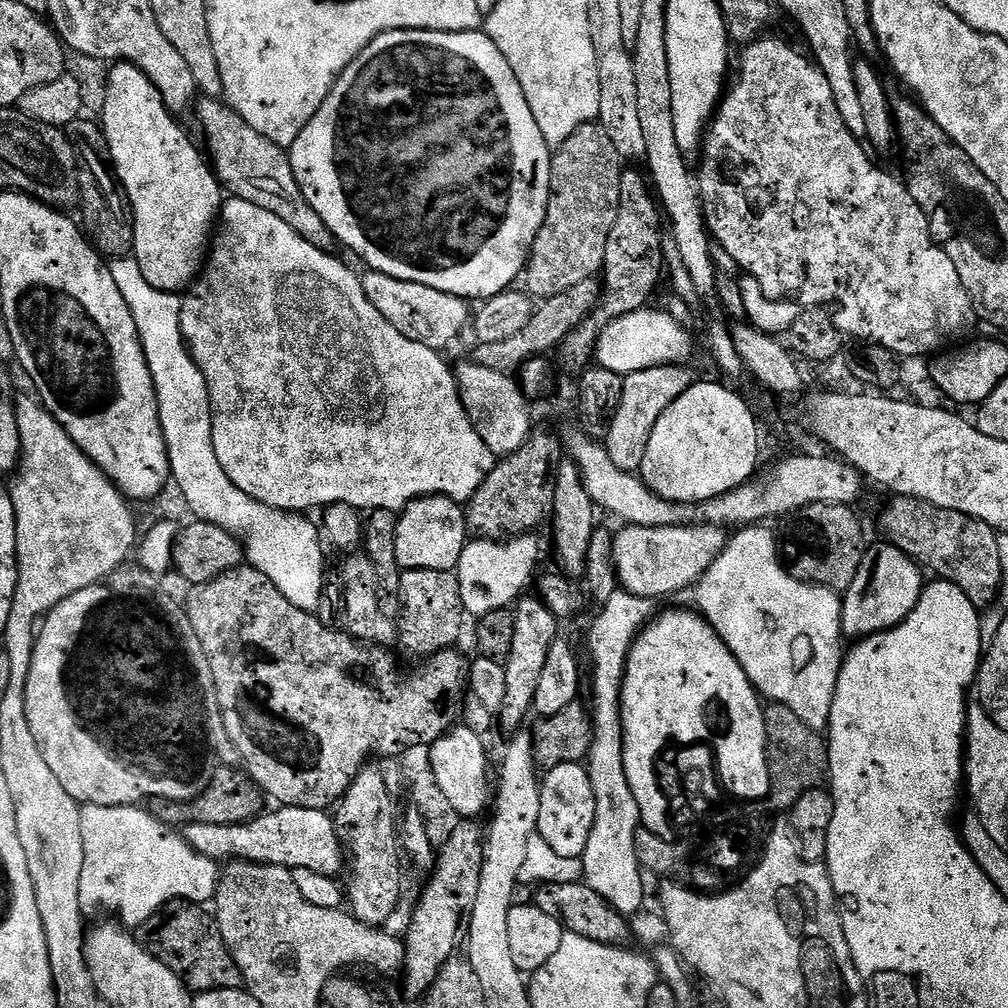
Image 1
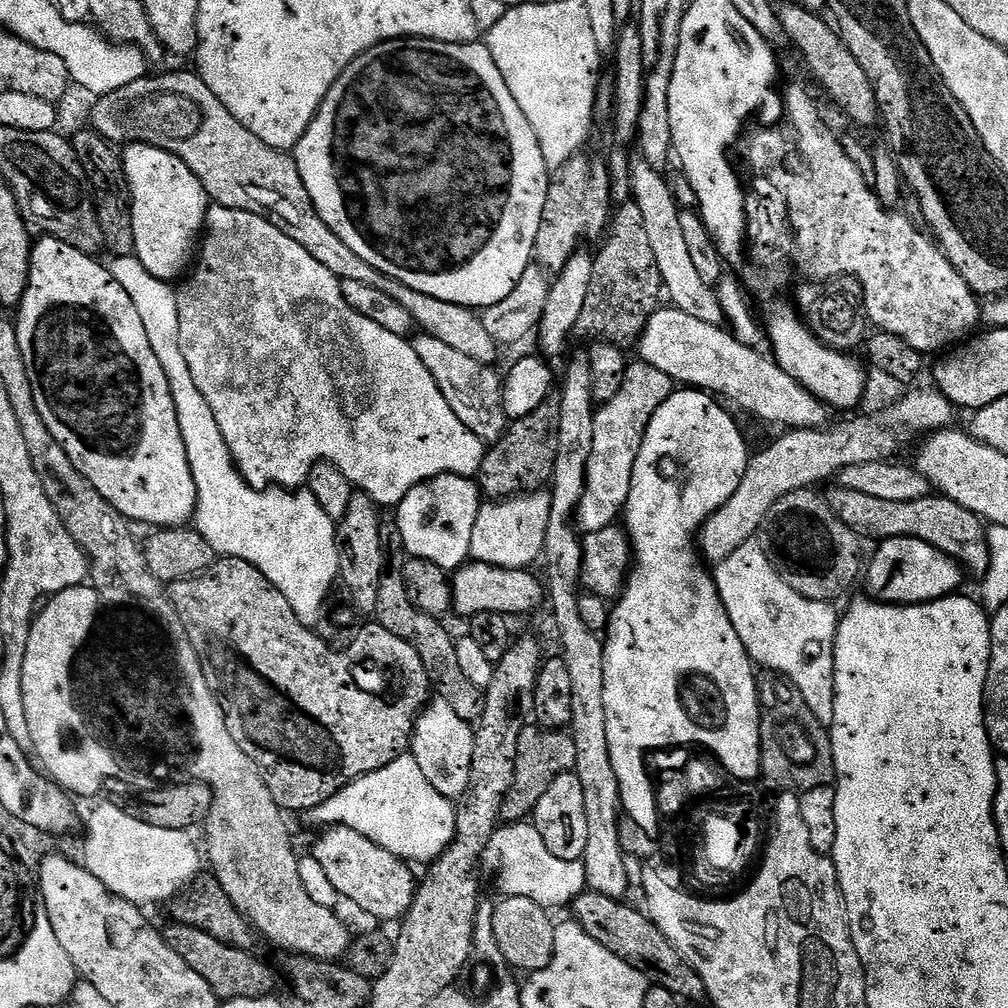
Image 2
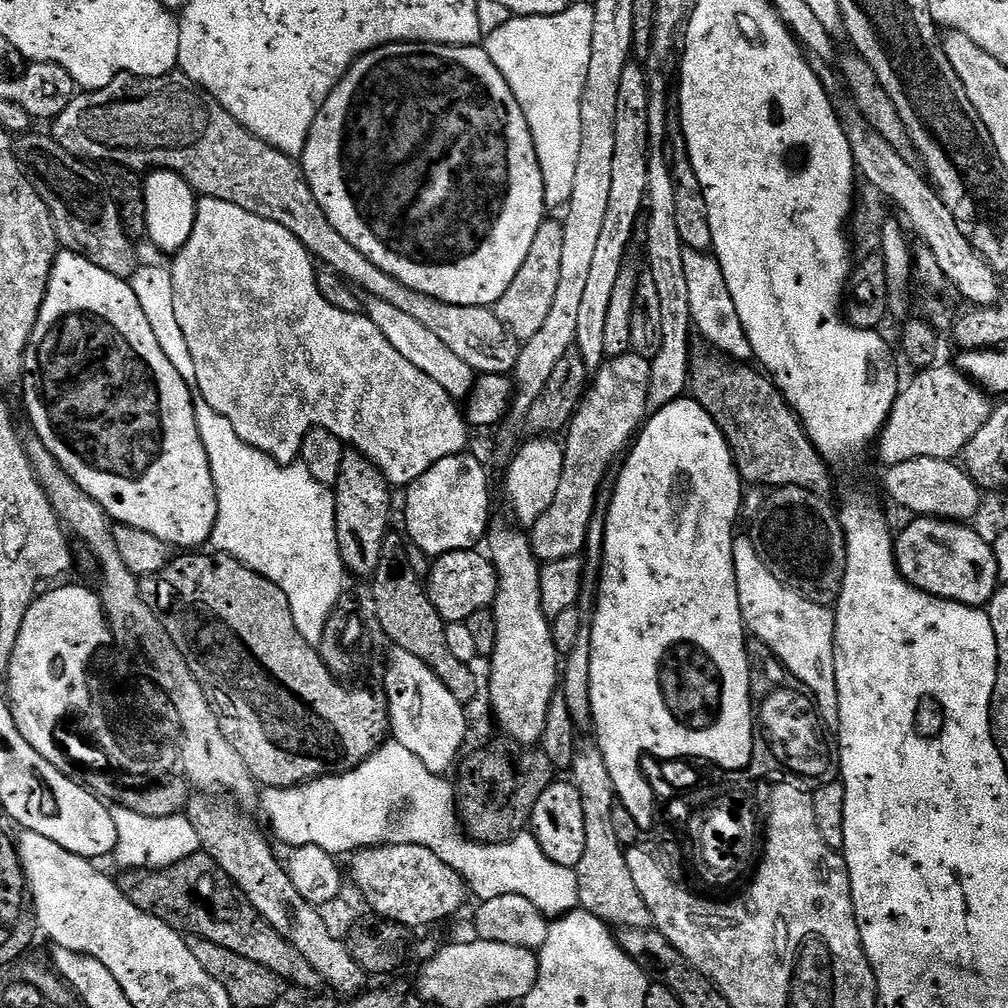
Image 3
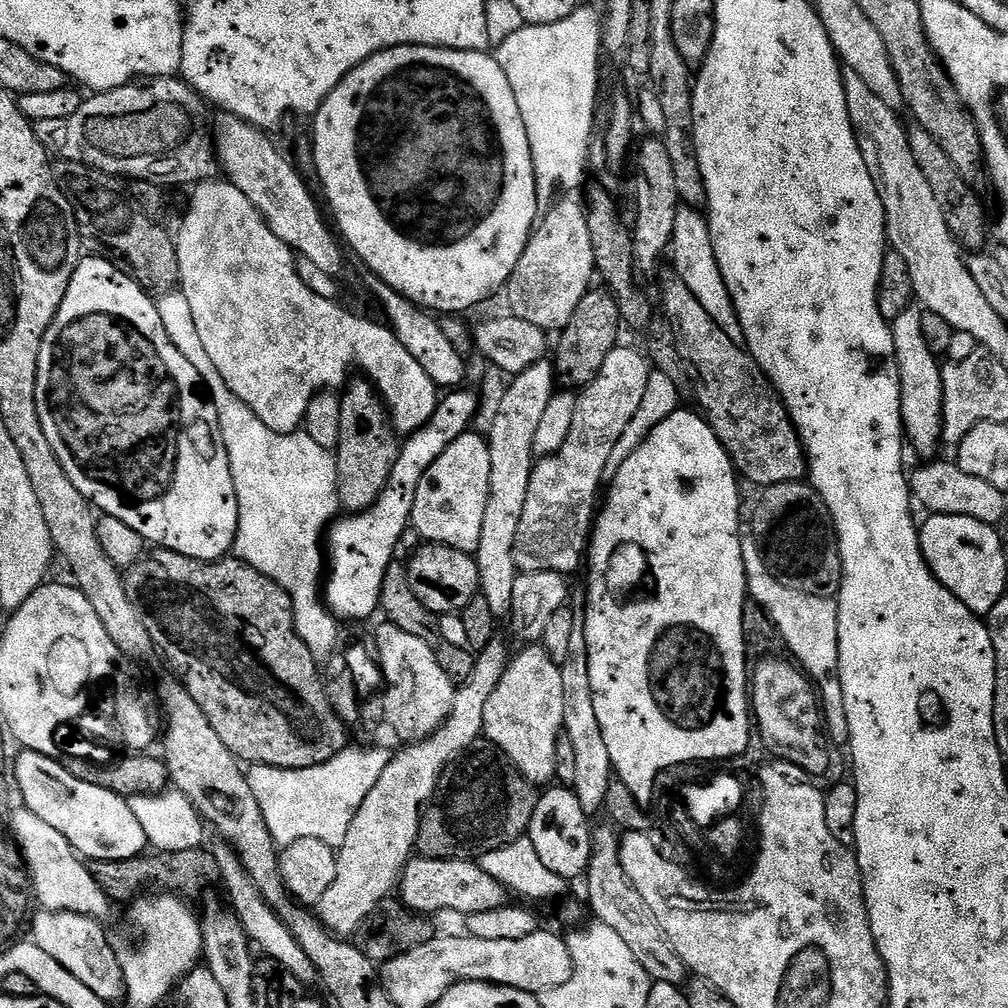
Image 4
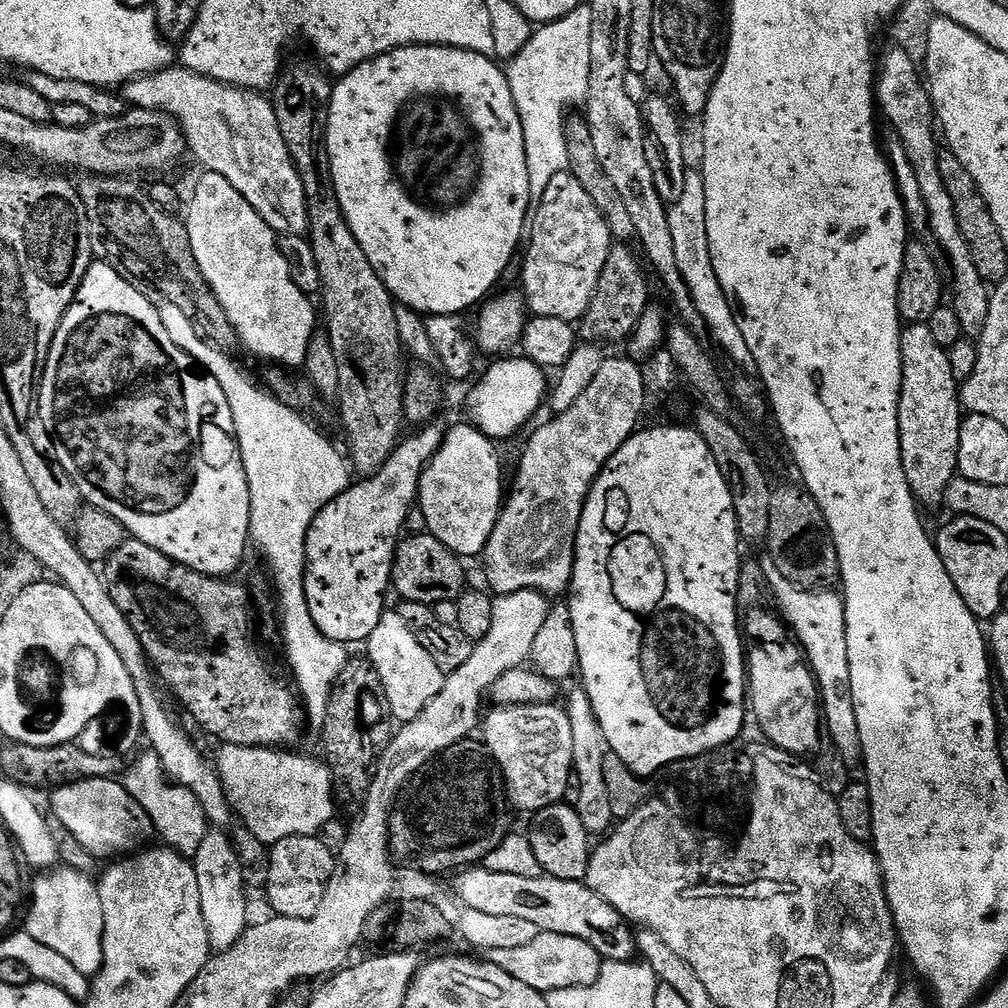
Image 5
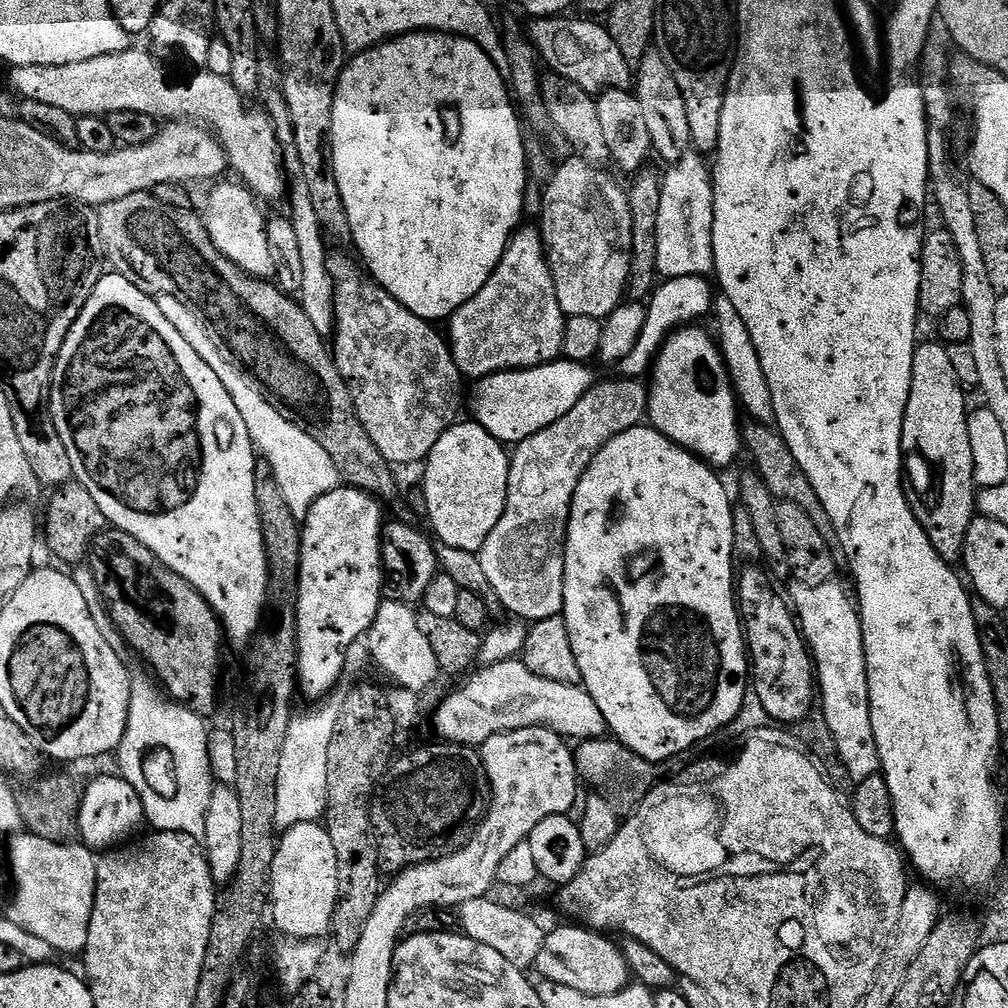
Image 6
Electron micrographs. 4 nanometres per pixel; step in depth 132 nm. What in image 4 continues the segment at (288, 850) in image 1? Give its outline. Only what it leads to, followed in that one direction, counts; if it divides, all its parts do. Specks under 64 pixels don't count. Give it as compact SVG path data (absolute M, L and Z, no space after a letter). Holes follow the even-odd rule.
M421 855L410 859L405 866L398 885L398 896L414 912L433 914L445 908L448 912L461 912L464 918L486 910L498 910L510 900L508 889L498 882L498 878L490 878L479 863L471 860L435 860Z

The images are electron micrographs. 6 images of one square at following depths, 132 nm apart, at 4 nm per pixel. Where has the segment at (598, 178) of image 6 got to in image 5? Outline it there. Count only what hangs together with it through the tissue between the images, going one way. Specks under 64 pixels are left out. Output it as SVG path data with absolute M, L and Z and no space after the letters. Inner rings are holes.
M569 171L554 174L554 178L550 178L550 186L546 186L546 194L542 194L535 205L534 215L530 220L530 235L526 240L528 257L524 260L522 291L529 313L546 318L557 316L573 322L583 320L590 306L590 298L594 298L598 278L602 278L602 266L606 266L606 258L613 243L614 237L606 226L606 218L600 213L598 206L594 206L590 194L582 190L582 182L578 182L578 178L574 178Z

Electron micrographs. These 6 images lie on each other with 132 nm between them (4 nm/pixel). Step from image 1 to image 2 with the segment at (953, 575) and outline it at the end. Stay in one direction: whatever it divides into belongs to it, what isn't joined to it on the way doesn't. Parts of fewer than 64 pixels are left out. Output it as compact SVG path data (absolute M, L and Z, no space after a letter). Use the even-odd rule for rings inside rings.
M833 486L826 492L826 499L830 510L834 510L834 514L838 514L838 518L842 518L842 522L846 522L846 526L850 526L850 530L865 541L879 542L899 536L918 538L922 542L930 542L934 550L942 550L942 554L951 560L957 560L961 568L969 573L983 574L988 571L990 546L985 521L966 510L966 506L958 506L958 502L948 496L929 494L914 502L886 502L883 498L873 498L858 490Z

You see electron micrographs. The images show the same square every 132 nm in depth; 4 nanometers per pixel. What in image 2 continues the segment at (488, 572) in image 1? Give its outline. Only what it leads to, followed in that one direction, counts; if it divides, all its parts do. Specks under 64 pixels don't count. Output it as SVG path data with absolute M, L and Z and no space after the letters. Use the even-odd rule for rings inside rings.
M548 490L525 492L507 500L481 503L478 522L474 522L474 538L470 538L472 560L499 568L528 568L544 554L546 526L550 526L552 493Z

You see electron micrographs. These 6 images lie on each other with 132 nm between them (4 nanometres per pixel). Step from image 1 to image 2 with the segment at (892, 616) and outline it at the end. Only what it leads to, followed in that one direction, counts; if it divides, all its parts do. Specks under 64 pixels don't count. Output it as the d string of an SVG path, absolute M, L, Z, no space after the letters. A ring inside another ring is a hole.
M890 538L881 540L875 545L876 553L872 561L866 564L866 580L868 576L867 595L881 604L929 604L932 600L943 600L955 593L956 588L966 577L965 569L961 568L957 560L951 560L942 550L934 550L930 542L922 542L918 538Z

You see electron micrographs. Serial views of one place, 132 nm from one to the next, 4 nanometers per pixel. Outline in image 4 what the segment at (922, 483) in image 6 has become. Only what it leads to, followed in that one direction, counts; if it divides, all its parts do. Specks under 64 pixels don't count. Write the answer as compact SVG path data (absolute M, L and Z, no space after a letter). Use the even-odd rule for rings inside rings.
M909 306L906 310L902 310L902 314L898 314L898 318L891 321L892 333L894 334L894 350L896 351L896 361L898 362L898 378L900 379L900 413L904 419L904 434L907 443L921 456L921 461L928 462L933 459L932 456L939 448L942 448L942 437L944 435L944 391L942 390L942 364L938 357L930 350L930 346L926 346L926 338L922 334L922 312L919 307Z

